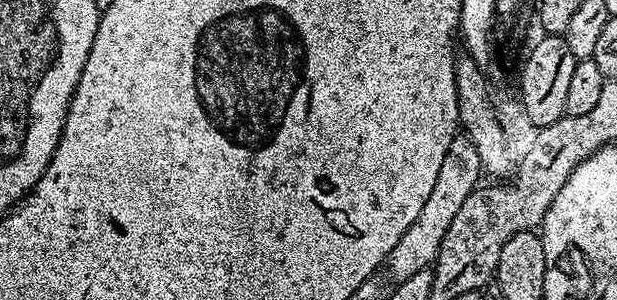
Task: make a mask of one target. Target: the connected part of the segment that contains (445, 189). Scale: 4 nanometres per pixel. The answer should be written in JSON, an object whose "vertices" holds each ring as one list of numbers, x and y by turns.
{"vertices":[[456,134,453,145,449,145,449,153,445,153,445,161,437,172,437,181,429,192,429,198,425,200,421,213,417,213,417,221,413,221,413,225,405,229,401,241,393,245,393,253,385,264,386,270,391,270,392,280,413,277,413,273,421,273,421,269,434,264,441,249,441,241,445,241,445,233,449,233,449,225,453,225,453,217,457,217,465,197,469,197,469,193,480,186,482,175,481,157,477,157,473,141,469,141,467,134]]}

